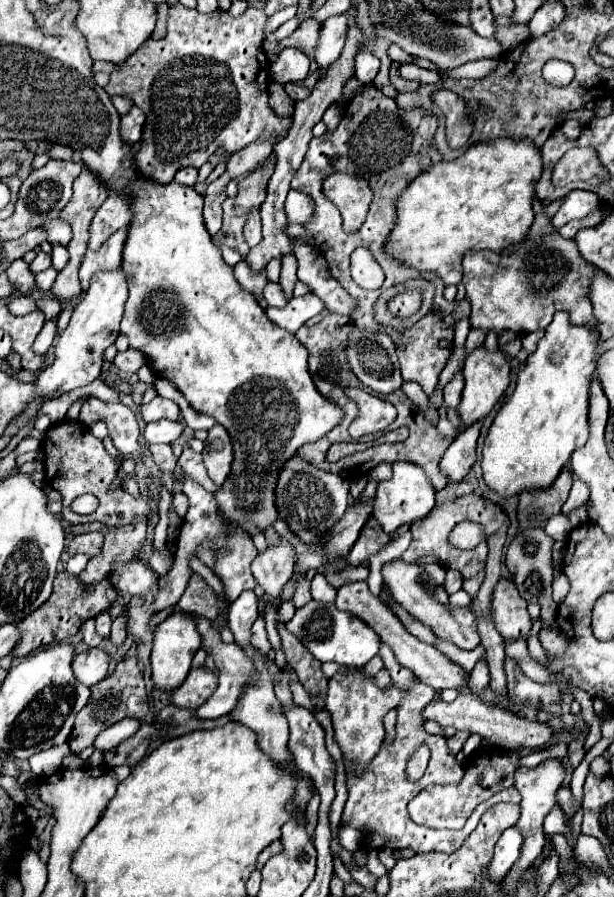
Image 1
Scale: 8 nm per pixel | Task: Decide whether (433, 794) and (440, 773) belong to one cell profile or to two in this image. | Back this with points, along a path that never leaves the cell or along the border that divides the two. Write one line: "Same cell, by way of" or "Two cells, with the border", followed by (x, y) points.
Two cells, with the border (463, 769), (461, 782), (456, 784), (428, 785), (407, 806), (408, 815), (414, 823), (432, 829), (453, 829)

